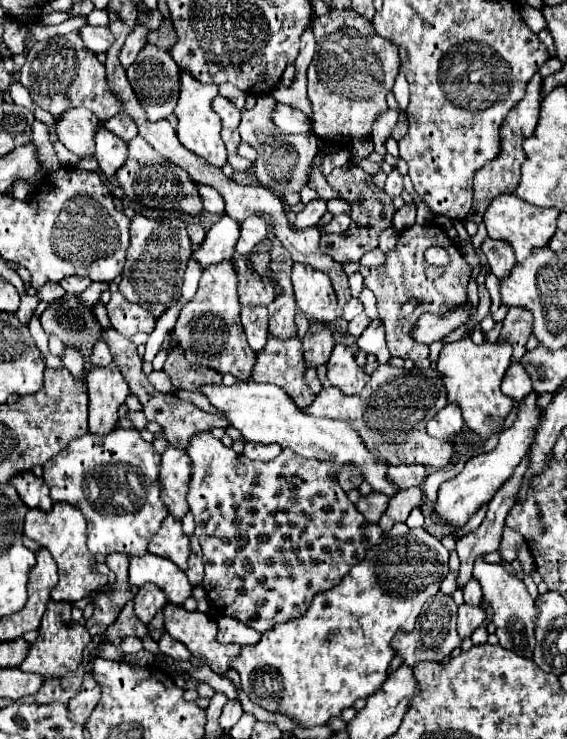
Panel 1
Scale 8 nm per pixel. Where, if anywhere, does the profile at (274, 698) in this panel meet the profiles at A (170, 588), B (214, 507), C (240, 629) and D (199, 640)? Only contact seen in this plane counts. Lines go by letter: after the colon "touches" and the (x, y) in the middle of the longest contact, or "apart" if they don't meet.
A: apart
B: touches (325, 590)
C: touches (252, 644)
D: touches (235, 657)

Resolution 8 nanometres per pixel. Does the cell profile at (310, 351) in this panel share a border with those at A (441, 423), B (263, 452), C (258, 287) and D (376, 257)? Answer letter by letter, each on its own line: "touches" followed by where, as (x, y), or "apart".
A: apart
B: apart
C: apart
D: apart

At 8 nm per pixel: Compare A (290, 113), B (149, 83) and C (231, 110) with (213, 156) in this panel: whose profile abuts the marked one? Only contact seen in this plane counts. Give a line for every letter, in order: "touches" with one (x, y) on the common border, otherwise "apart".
A: apart
B: touches (179, 89)
C: touches (216, 112)

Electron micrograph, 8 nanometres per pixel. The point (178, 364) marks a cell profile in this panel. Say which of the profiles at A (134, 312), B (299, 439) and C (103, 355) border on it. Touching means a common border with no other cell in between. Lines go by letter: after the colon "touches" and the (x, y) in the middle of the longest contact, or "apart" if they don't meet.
A: apart
B: touches (210, 384)
C: apart

